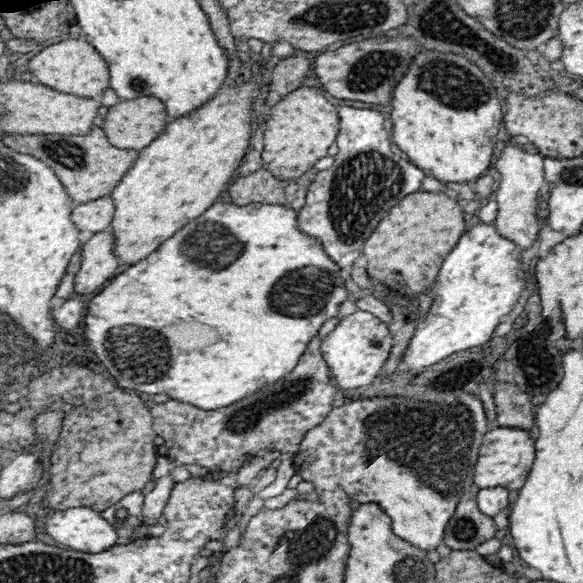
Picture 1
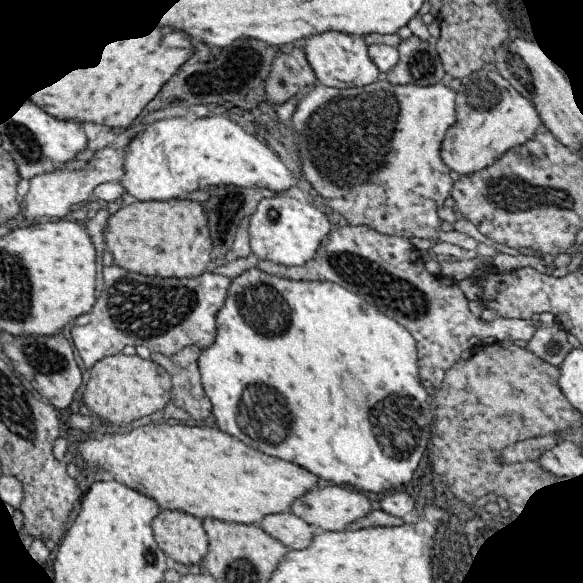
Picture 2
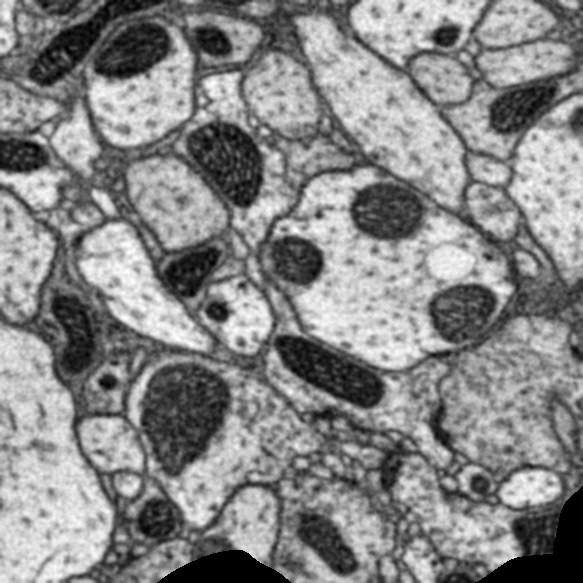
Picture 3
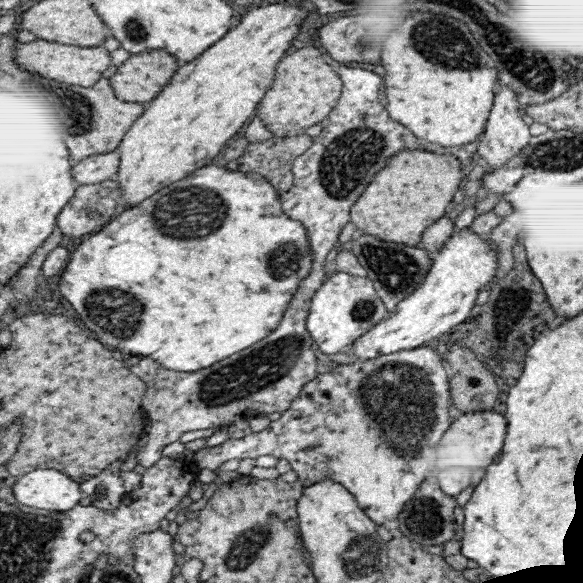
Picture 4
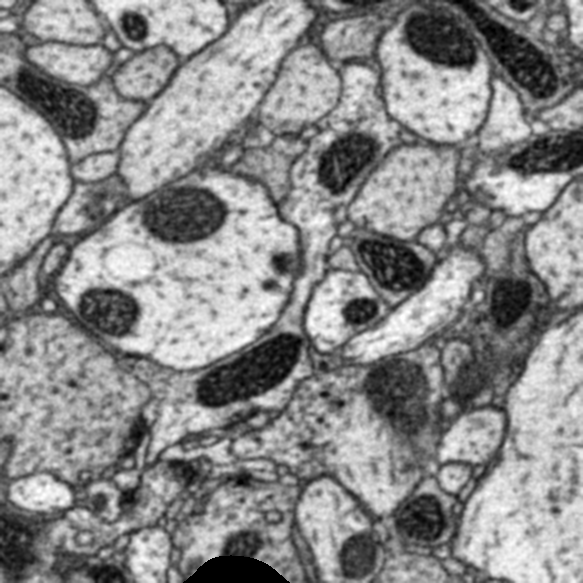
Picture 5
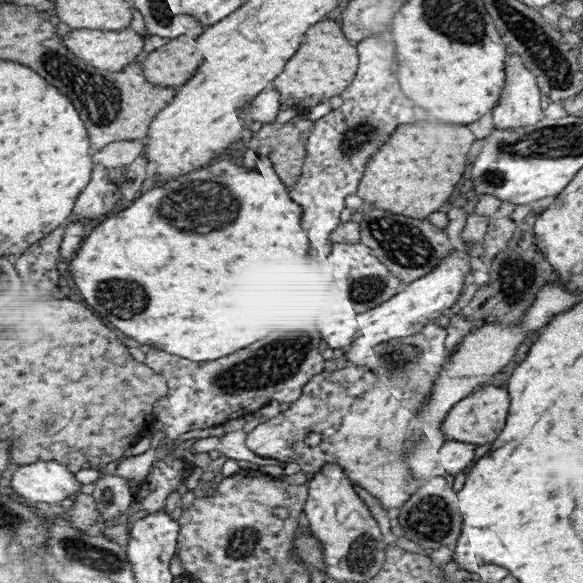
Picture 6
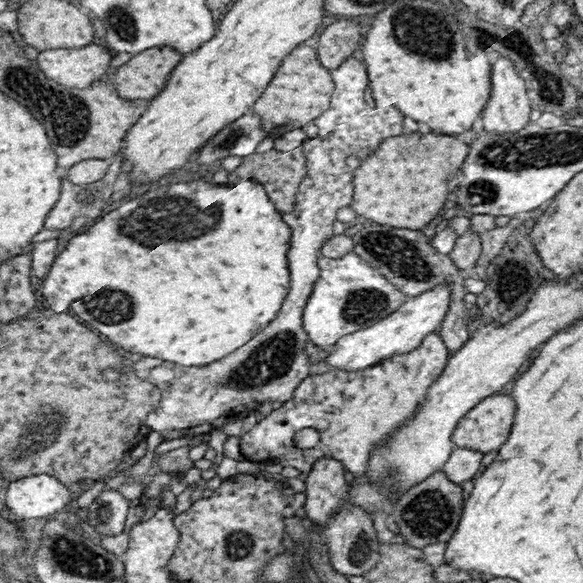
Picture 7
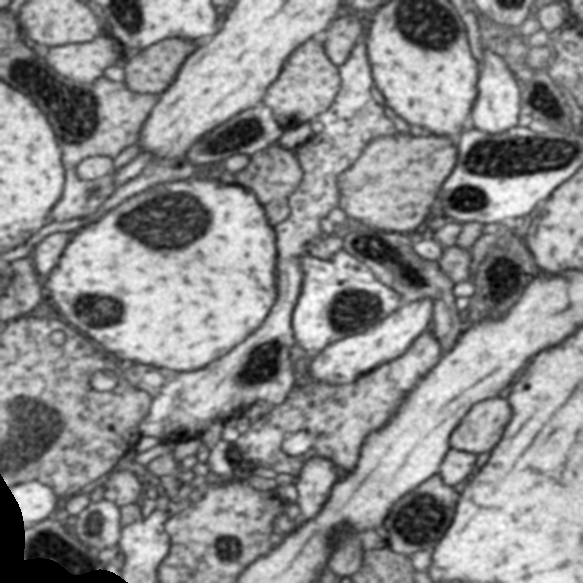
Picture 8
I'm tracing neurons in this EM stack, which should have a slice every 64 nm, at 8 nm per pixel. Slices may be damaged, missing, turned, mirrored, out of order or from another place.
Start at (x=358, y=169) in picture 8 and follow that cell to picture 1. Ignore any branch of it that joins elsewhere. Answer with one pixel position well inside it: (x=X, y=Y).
(x=408, y=253)

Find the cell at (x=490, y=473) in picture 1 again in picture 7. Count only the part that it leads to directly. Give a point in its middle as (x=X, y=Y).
(x=483, y=430)

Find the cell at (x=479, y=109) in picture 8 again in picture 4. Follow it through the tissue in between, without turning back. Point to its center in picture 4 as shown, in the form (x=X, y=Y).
(x=505, y=136)

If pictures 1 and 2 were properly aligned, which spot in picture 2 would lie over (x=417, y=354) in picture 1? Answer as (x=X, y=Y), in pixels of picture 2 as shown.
(x=265, y=171)

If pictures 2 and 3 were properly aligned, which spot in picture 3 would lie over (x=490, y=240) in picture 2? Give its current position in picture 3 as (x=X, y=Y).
(x=342, y=481)

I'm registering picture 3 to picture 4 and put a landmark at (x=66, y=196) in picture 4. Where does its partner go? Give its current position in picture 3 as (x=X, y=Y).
(x=516, y=196)

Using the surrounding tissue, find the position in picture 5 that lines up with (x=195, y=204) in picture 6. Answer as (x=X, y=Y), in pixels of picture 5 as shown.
(x=174, y=214)

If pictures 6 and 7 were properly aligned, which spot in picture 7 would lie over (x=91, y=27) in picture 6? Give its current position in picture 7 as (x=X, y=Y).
(x=56, y=46)

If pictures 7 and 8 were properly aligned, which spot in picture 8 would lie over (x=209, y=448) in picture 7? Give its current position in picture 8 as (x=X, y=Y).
(x=202, y=453)

